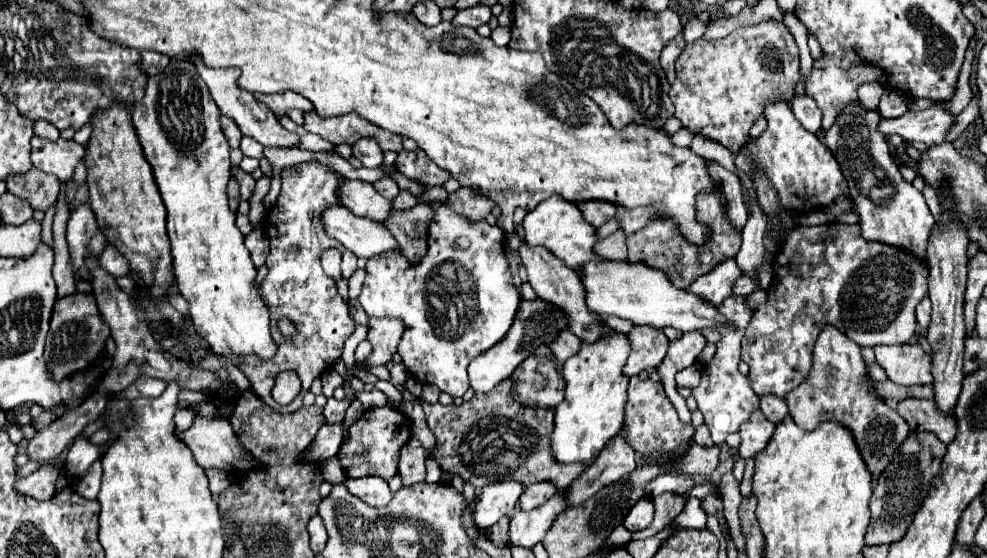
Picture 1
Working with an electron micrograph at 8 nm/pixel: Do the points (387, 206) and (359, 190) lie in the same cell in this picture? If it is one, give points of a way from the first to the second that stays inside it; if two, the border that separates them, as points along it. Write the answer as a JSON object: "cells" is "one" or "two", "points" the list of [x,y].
{"cells":"one","points":[[379,206]]}

